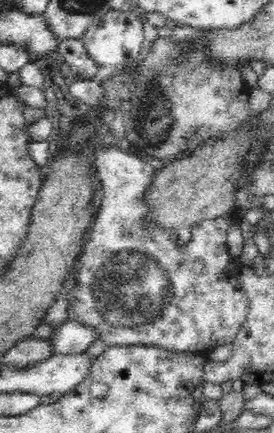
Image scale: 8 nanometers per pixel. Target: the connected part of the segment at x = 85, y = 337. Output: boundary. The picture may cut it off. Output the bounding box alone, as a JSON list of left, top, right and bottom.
[50,319,96,356]

